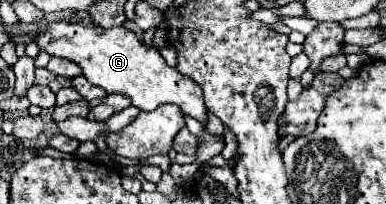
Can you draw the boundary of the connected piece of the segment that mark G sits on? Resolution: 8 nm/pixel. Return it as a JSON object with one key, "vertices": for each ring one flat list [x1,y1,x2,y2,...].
{"vertices":[[54,21,44,31,38,31,34,35,34,41,40,51,46,51,52,57,74,61,90,83,102,87,106,93,118,93,128,97,132,105,140,111,154,111,162,103,174,103,184,115,190,115,200,123,208,121,202,89,198,89,198,85,184,77,178,69,168,67,156,49,148,49,136,37,136,33,124,25,104,29,84,27,80,23]]}

